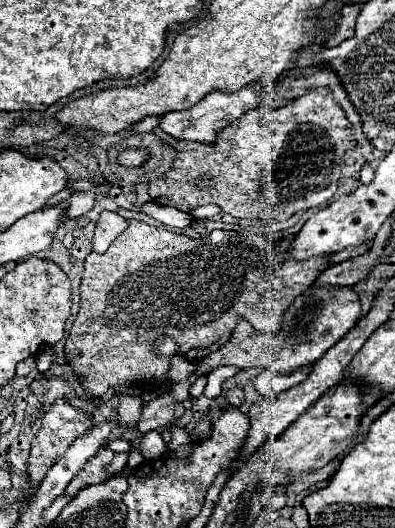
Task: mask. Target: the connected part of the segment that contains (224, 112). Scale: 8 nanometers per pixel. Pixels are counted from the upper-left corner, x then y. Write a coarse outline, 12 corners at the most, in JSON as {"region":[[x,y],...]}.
{"region":[[262,83],[212,91],[170,111],[160,129],[174,139],[212,143],[216,131],[260,107]]}

